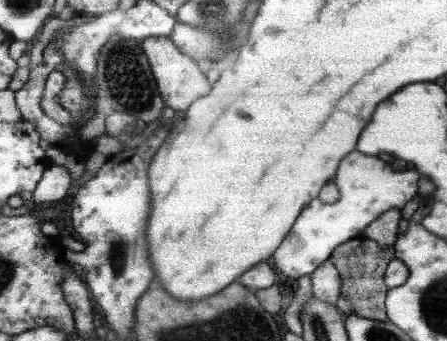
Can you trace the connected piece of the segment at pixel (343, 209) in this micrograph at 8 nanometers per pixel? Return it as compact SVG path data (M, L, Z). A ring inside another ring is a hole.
M353 150L340 162L334 178L340 198L334 203L323 203L317 198L308 204L280 249L271 256L273 269L297 280L305 274L311 275L331 258L337 246L360 236L381 214L391 209L401 211L409 200L417 196L417 182L419 174L415 170L395 172L387 161Z

